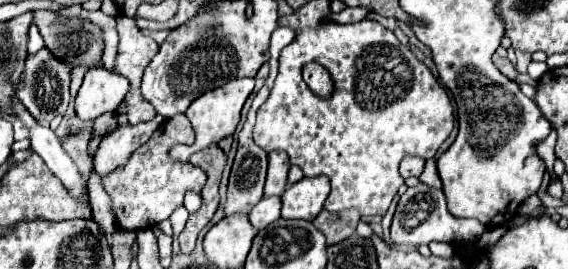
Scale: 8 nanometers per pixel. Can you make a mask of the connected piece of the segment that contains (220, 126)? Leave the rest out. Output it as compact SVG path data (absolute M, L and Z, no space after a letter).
M237 78L233 82L227 82L215 90L209 90L205 92L203 96L197 96L197 100L191 102L191 106L187 108L185 116L189 118L191 126L193 126L193 132L195 132L195 142L191 146L185 146L185 144L179 144L171 150L171 156L175 160L181 160L181 162L187 162L191 154L207 148L209 144L217 144L221 138L225 136L231 136L239 124L239 114L241 114L241 108L247 100L247 96L253 92L255 88L255 80L253 78Z

